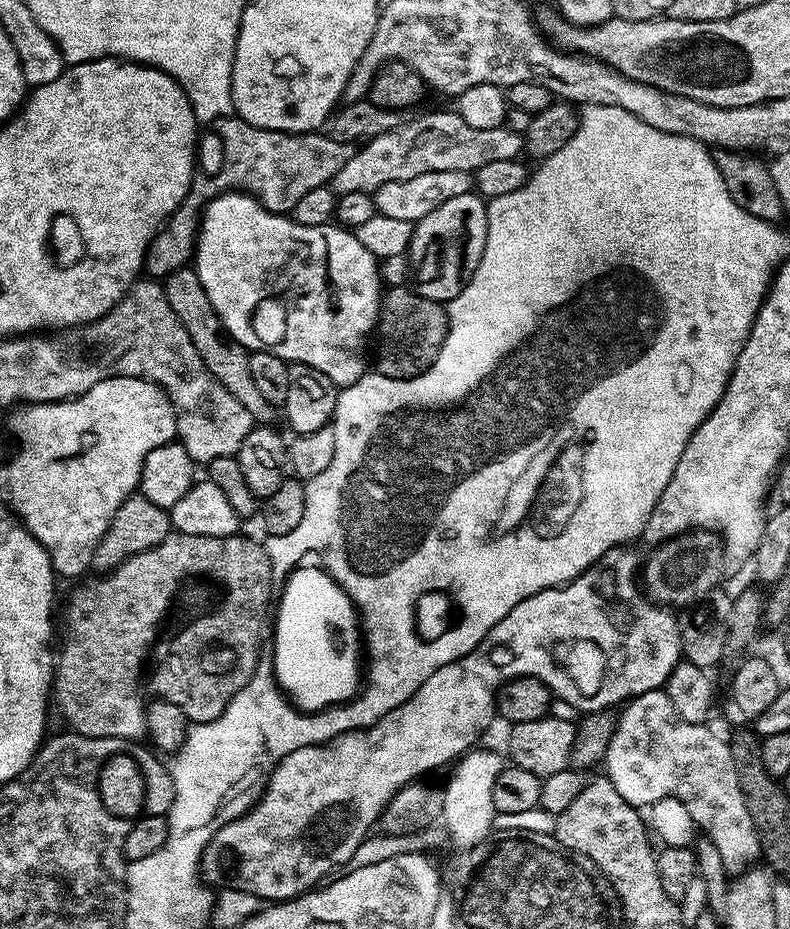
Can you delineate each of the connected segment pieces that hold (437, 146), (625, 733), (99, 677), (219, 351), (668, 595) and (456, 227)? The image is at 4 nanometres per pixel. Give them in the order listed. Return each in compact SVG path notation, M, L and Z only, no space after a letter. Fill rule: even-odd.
M454 110L428 112L417 120L405 119L400 127L378 134L359 150L353 151L350 162L346 162L346 166L342 166L342 170L334 174L330 187L337 194L371 194L386 182L402 182L406 178L418 178L418 174L442 170L472 174L490 162L517 159L525 144L525 137L521 133L506 126L494 130L474 130L474 126L466 126L466 122L462 122L462 118Z
M655 688L641 696L632 697L631 700L627 701L627 703L619 709L618 715L616 716L616 729L610 738L610 746L604 755L602 768L608 780L614 782L614 790L618 790L618 794L622 794L622 798L626 798L626 802L637 806L647 806L658 802L664 796L673 796L681 800L690 814L693 825L695 825L701 833L708 835L710 842L714 842L714 846L718 846L718 854L722 854L722 862L726 866L726 870L729 874L739 874L745 871L749 866L755 865L752 863L754 863L756 859L758 861L761 859L762 849L760 846L760 834L756 831L754 822L750 818L750 810L746 810L746 802L742 798L742 790L738 786L738 774L734 774L734 762L732 761L732 755L730 754L727 743L725 743L723 739L720 741L719 738L708 729L708 726L704 724L691 724L690 722L681 720L678 710L674 710L674 704L670 702L667 691Z
M173 531L162 543L144 552L135 552L128 560L107 574L95 577L97 580L85 579L72 592L68 600L68 609L64 616L68 619L68 629L64 632L64 645L59 645L58 655L54 660L54 704L60 707L64 720L69 729L79 736L90 738L122 738L123 740L139 741L145 735L144 713L146 700L140 697L140 664L149 664L152 672L152 696L169 700L187 714L192 724L205 724L222 714L226 706L250 682L256 672L256 663L260 660L262 645L260 639L266 636L266 617L270 612L270 605L274 595L272 591L272 563L268 557L268 549L263 543L255 544L247 540L244 534L227 536L226 538L202 538L194 534L182 534Z
M185 266L174 270L168 276L163 277L162 287L170 310L174 310L174 314L178 314L182 326L186 326L206 370L210 375L215 376L216 381L227 392L234 394L234 398L238 398L238 402L242 402L242 406L246 406L253 421L264 426L271 425L276 412L278 416L277 405L266 402L266 398L262 398L262 393L255 388L250 375L249 351L224 329L224 323L218 318L214 306L210 306L210 298L206 298L206 290L202 290L202 282L198 282L195 267Z
M693 529L657 545L651 552L643 563L640 580L645 595L661 606L672 610L687 609L701 595L719 585L717 582L724 567L723 547L719 537L710 530Z
M475 191L458 194L458 198L450 198L450 202L442 202L438 210L430 210L426 218L415 221L412 237L408 243L407 257L411 268L411 287L422 298L447 302L468 285L468 279L474 274L478 262L482 258L482 250L486 250L486 230L488 229L488 205L485 197Z

